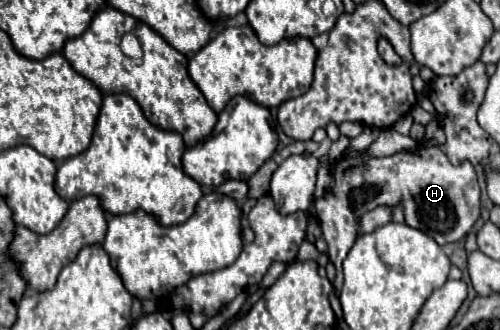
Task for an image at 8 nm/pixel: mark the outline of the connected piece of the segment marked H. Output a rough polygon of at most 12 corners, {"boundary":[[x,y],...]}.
{"boundary":[[438,146],[342,158],[314,210],[342,288],[360,218],[406,224],[458,242],[480,216],[466,160]]}

